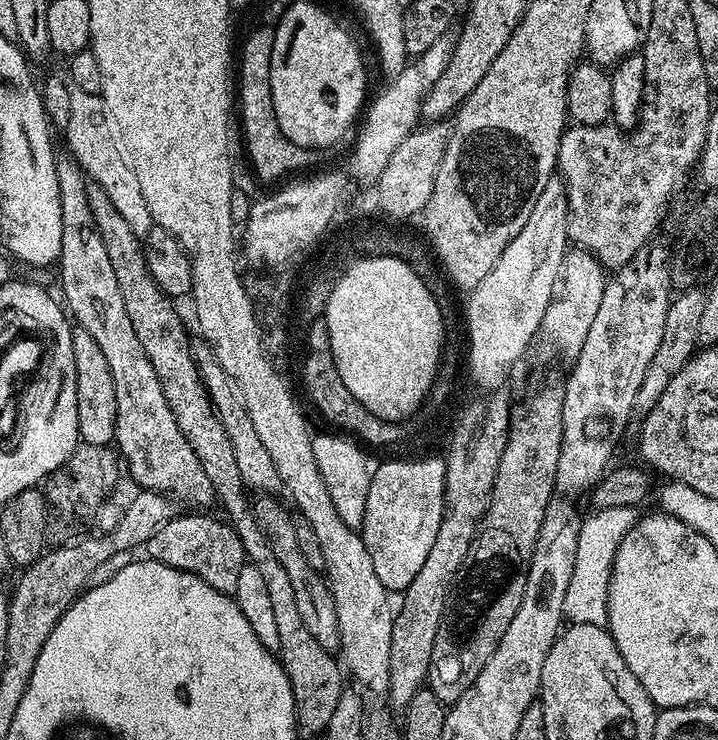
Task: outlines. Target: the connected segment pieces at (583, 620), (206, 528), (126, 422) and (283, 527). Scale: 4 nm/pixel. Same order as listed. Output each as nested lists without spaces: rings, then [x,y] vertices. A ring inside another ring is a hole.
[[[601,508],[583,521],[578,534],[578,554],[574,558],[574,578],[566,590],[565,617],[574,624],[603,624],[608,622],[608,587],[612,581],[614,558],[620,543],[635,526],[636,508]]]
[[[188,514],[192,516],[173,515],[170,522],[154,534],[146,545],[147,559],[157,560],[171,568],[194,574],[206,582],[206,586],[214,586],[214,590],[235,594],[238,590],[238,578],[242,575],[242,566],[246,557],[242,550],[242,542],[232,525],[223,519],[215,520],[208,514]]]
[[[71,154],[57,155],[56,173],[62,202],[62,246],[58,269],[60,288],[64,291],[63,303],[71,319],[84,328],[94,342],[98,342],[110,365],[116,403],[114,444],[126,465],[127,475],[129,472],[140,483],[141,489],[158,492],[176,502],[181,500],[192,510],[207,509],[204,507],[214,500],[210,478],[206,478],[198,454],[194,454],[190,442],[186,442],[182,430],[178,430],[166,394],[162,394],[162,382],[158,382],[158,374],[154,374],[154,366],[150,366],[150,358],[146,358],[146,350],[142,350],[142,342],[138,342],[138,334],[134,334],[134,326],[126,315],[126,305],[118,291],[110,257],[94,222],[94,210],[90,210],[86,173]]]
[[[270,494],[259,495],[253,501],[255,520],[262,532],[266,534],[274,556],[278,558],[278,562],[282,563],[286,574],[289,575],[297,602],[297,611],[300,611],[302,622],[324,649],[333,651],[339,647],[340,639],[333,596],[329,592],[325,577],[319,572],[319,569],[310,566],[310,562],[301,552],[299,531],[295,519],[292,520],[287,510],[276,499],[278,498]]]

